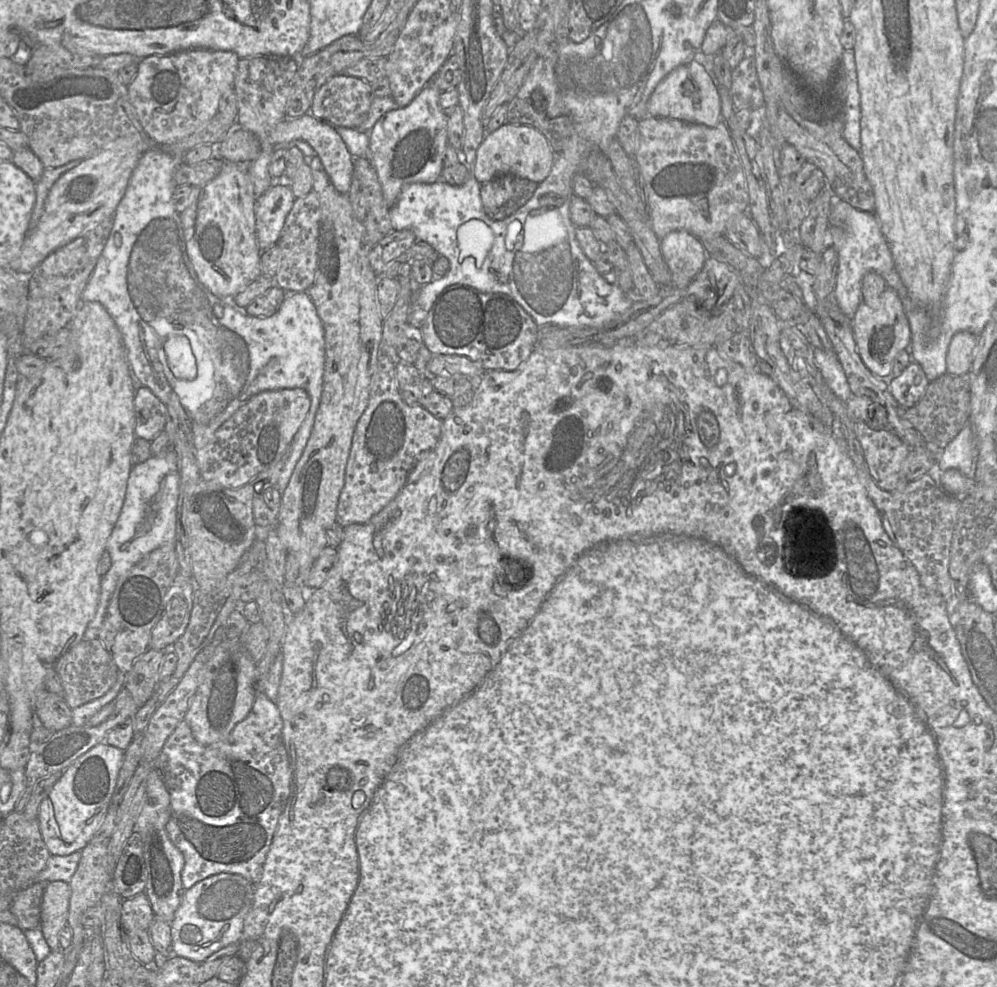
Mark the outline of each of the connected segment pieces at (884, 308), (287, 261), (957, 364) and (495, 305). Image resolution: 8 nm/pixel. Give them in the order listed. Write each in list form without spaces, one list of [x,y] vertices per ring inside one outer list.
[[[886,287],[878,301],[873,305],[869,306],[862,302],[852,318],[852,325],[857,349],[866,367],[878,378],[890,376],[895,357],[901,351],[909,350],[912,341],[906,309],[898,293],[894,289]]]
[[[315,191],[294,201],[288,213],[278,245],[281,261],[274,283],[287,293],[304,292],[313,284],[318,268],[321,206]]]
[[[967,331],[957,333],[951,340],[946,358],[947,374],[959,376],[970,373],[978,336]]]
[[[455,284],[443,290],[434,302],[421,326],[424,345],[433,355],[462,355],[478,362],[485,371],[515,370],[536,346],[539,326],[523,307],[504,293],[484,293],[464,284]]]

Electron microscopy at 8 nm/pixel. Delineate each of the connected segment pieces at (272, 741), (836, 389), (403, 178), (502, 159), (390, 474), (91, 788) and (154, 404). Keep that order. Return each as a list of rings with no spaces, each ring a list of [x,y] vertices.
[[[258,692],[253,707],[248,716],[238,723],[229,736],[220,742],[211,745],[198,743],[186,721],[182,721],[167,739],[158,759],[156,768],[159,770],[170,795],[171,816],[166,825],[167,833],[174,845],[183,853],[185,865],[182,873],[182,882],[187,890],[197,882],[220,873],[235,873],[256,884],[262,875],[263,865],[270,850],[275,833],[291,795],[291,765],[290,756],[284,743],[283,720],[277,703],[272,702],[263,692]]]
[[[820,349],[814,350],[814,357],[815,357],[815,363],[820,370],[823,378],[825,379],[826,383],[828,384],[829,388],[832,390],[832,392],[841,400],[848,401],[849,398],[853,396],[850,386],[848,384],[845,372],[835,354],[833,351],[825,351]]]
[[[432,83],[427,84],[407,106],[385,113],[369,132],[370,163],[377,173],[388,208],[394,205],[405,185],[434,183],[442,177],[449,116],[440,106],[440,93]]]
[[[506,123],[486,133],[477,150],[475,162],[470,167],[471,174],[480,184],[503,174],[513,174],[541,183],[549,175],[556,156],[546,137],[536,128]]]
[[[379,347],[378,364],[371,380],[369,403],[356,425],[352,438],[345,484],[337,506],[336,522],[342,527],[367,523],[394,501],[406,485],[422,454],[437,446],[442,433],[442,422],[423,406],[409,406],[403,401],[396,379],[396,364],[389,356],[380,353]]]
[[[107,743],[91,748],[63,771],[41,801],[38,822],[43,841],[51,855],[67,856],[82,852],[99,829],[116,788],[125,751]]]
[[[141,386],[134,397],[136,437],[151,442],[165,428],[166,405],[149,388]]]

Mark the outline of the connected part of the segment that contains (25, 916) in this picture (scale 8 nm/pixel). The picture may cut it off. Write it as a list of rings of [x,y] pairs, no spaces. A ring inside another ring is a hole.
[[[34,883],[14,897],[9,910],[16,916],[17,927],[22,931],[40,928],[41,903],[47,883]]]

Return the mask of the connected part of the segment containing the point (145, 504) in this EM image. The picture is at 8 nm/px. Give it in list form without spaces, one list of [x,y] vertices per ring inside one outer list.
[[[172,448],[163,455],[151,456],[148,460],[132,466],[123,506],[106,542],[111,566],[100,579],[100,595],[96,613],[86,627],[83,640],[98,638],[107,606],[118,581],[151,551],[167,544],[174,544],[179,483],[178,461]]]

